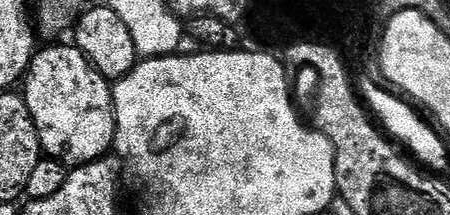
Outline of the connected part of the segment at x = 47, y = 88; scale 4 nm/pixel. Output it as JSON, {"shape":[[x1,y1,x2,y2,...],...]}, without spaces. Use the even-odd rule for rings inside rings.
{"shape":[[67,44,36,51,22,81,21,95,35,123,40,149,50,159,64,166,92,164,94,160,104,159,113,148,112,85,92,68,79,48]]}

